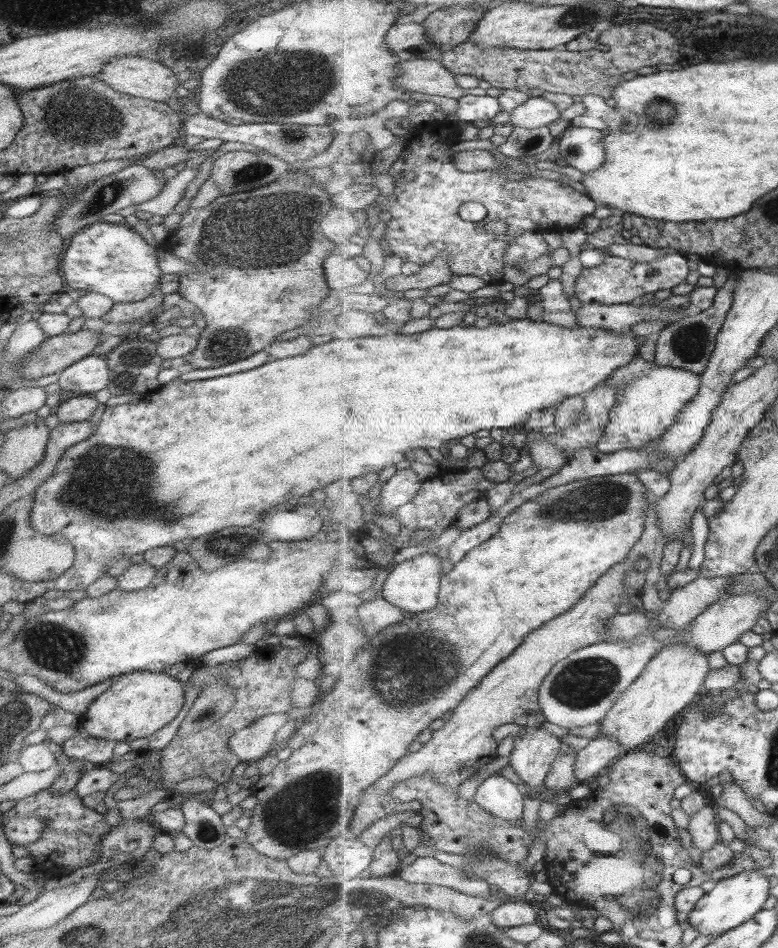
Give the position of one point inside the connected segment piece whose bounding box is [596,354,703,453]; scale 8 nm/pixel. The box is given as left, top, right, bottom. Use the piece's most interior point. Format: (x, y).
(654, 396)

